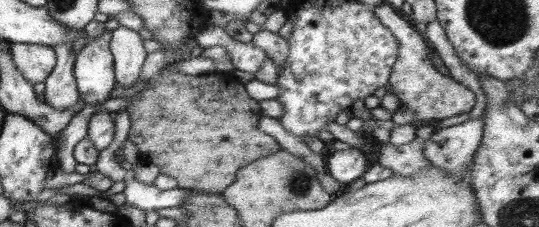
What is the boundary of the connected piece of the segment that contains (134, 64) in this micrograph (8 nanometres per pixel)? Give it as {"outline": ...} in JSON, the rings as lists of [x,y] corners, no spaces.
{"outline":[[[118,26],[111,32],[108,46],[117,85],[125,89],[133,87],[139,79],[139,71],[146,55],[143,40],[136,31]]]}

